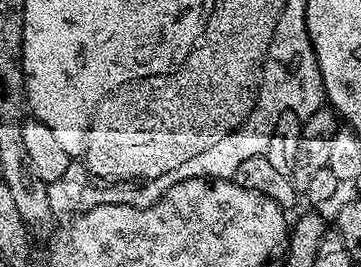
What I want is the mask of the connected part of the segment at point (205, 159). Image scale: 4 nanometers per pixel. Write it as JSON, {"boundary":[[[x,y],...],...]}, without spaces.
{"boundary":[[[273,40],[268,49],[268,57],[264,60],[264,73],[260,79],[260,92],[256,96],[256,106],[248,115],[247,120],[234,132],[222,136],[214,148],[206,148],[206,152],[194,156],[194,160],[174,168],[174,172],[166,172],[166,176],[151,179],[140,190],[139,201],[151,204],[168,191],[176,182],[184,178],[227,178],[232,180],[235,172],[250,157],[267,155],[268,146],[272,143],[272,136],[276,132],[276,125],[283,114],[293,113],[297,118],[306,120],[314,112],[318,112],[326,102],[324,96],[324,81],[320,75],[320,68],[316,53],[312,50],[312,43],[307,40],[301,42],[280,42]]]}

